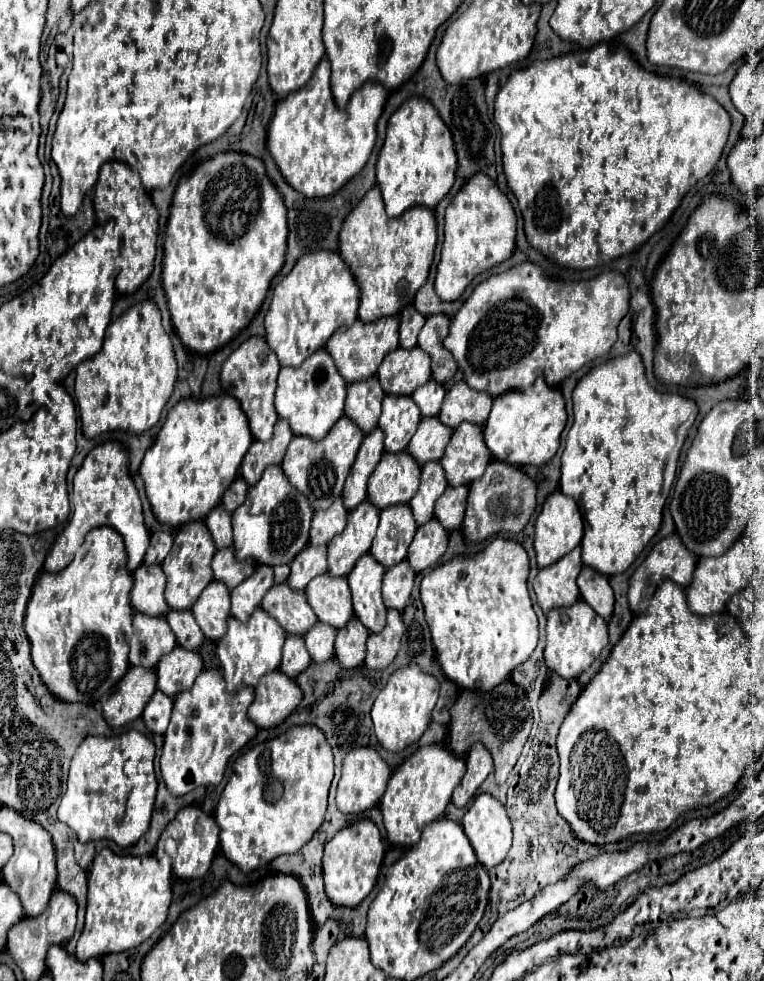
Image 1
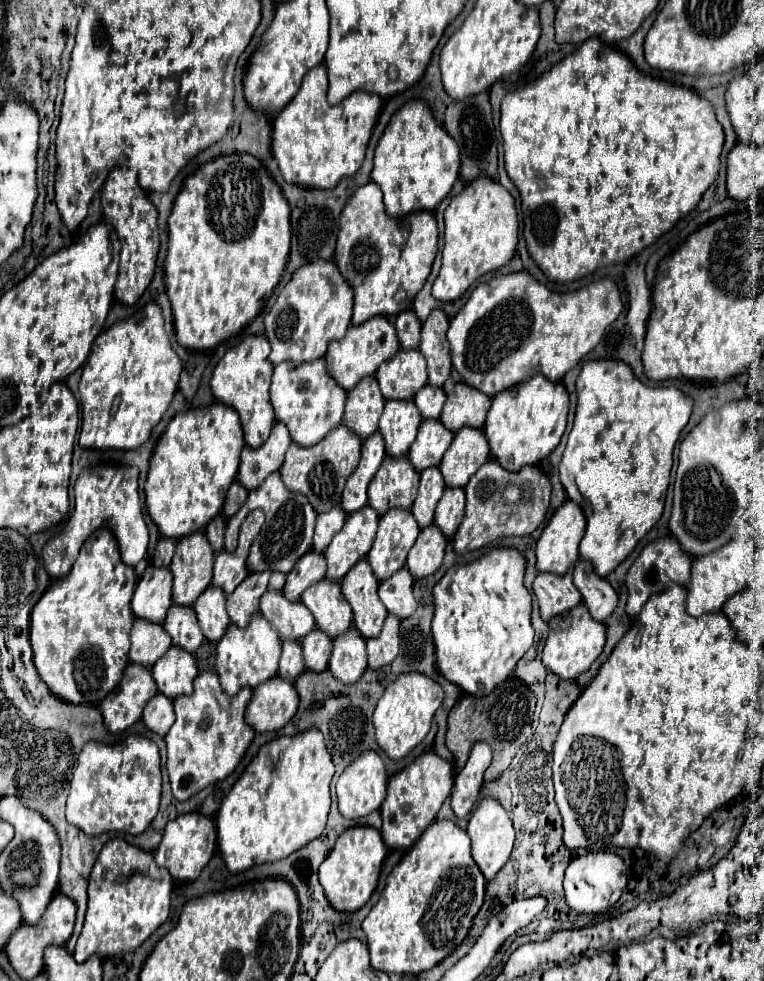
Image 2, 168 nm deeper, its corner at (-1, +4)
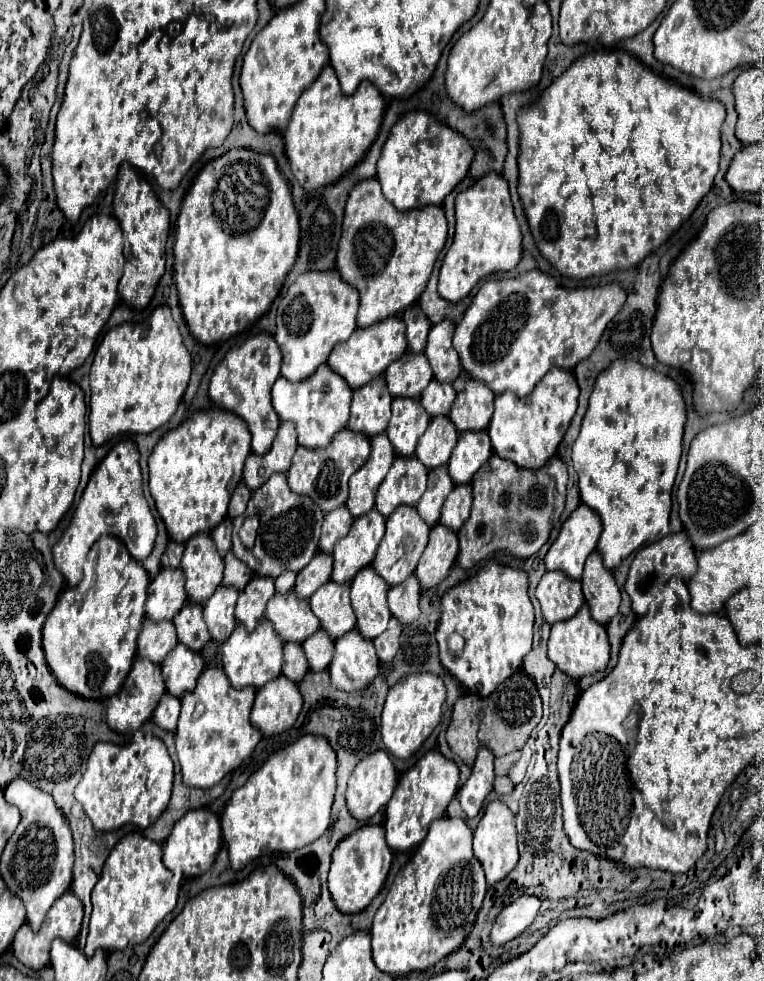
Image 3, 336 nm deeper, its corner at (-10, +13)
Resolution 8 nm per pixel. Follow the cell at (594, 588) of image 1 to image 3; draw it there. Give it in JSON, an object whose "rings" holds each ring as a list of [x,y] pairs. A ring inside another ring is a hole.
{"rings":[[[595,550],[589,554],[583,570],[583,594],[591,608],[591,614],[601,624],[607,624],[619,610],[621,592],[611,570],[603,566],[601,554]]]}

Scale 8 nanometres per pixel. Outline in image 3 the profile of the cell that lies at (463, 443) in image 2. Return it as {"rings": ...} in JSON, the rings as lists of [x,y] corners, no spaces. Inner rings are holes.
{"rings":[[[487,430],[461,432],[459,442],[449,458],[449,476],[455,484],[469,484],[473,474],[491,458],[493,446]]]}

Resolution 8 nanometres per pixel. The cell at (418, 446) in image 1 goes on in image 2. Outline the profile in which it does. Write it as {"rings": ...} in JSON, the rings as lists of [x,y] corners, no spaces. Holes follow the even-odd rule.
{"rings":[[[424,419],[418,429],[416,441],[408,451],[408,459],[414,469],[424,471],[428,467],[438,467],[452,443],[452,437],[454,433],[448,431],[438,419]]]}

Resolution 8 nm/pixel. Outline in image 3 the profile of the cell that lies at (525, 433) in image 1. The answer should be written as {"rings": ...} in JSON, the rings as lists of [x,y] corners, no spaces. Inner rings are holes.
{"rings":[[[551,368],[527,396],[517,396],[515,392],[499,394],[495,398],[495,414],[487,428],[495,454],[521,468],[541,468],[557,452],[557,446],[575,416],[577,398],[579,386],[573,372],[559,368]]]}

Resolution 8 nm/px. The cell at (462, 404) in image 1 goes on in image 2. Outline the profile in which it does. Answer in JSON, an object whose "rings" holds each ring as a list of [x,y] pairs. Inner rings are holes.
{"rings":[[[456,383],[454,391],[446,399],[440,421],[452,433],[456,433],[462,427],[482,429],[490,403],[492,403],[492,399],[488,395],[484,395],[482,391],[466,385],[466,383]]]}

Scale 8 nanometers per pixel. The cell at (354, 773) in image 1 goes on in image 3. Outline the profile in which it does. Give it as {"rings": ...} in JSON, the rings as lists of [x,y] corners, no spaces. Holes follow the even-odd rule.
{"rings":[[[385,750],[371,752],[347,782],[347,808],[357,820],[367,820],[387,806],[397,786],[397,772]]]}

